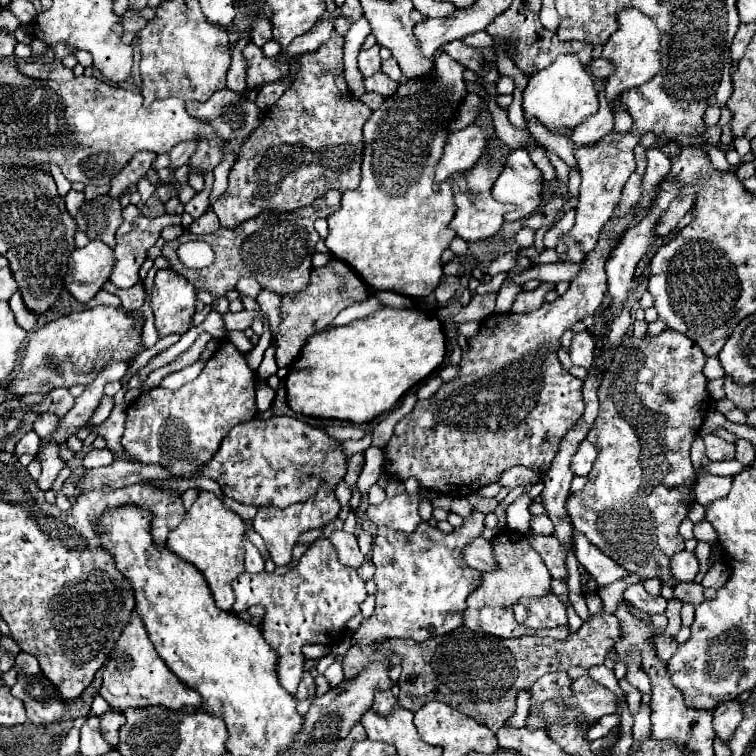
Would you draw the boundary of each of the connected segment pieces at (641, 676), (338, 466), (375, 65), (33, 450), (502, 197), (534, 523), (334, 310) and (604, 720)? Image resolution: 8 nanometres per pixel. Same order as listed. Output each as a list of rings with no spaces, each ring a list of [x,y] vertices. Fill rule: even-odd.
[[[631,650],[629,652],[629,672],[627,672],[627,680],[635,686],[635,688],[639,688],[639,692],[641,694],[651,694],[651,680],[645,676],[645,672],[639,668],[639,664],[637,664],[637,660],[639,660],[639,652],[635,652],[635,650]]]
[[[273,416],[235,426],[199,476],[213,478],[225,496],[241,504],[287,508],[295,502],[307,502],[317,494],[321,484],[335,490],[347,474],[347,460],[341,442],[323,428],[315,428],[297,418]]]
[[[373,46],[369,50],[361,50],[359,52],[359,70],[361,74],[367,78],[367,76],[373,76],[375,72],[379,72],[381,68],[381,58],[379,58],[379,46]]]
[[[29,432],[29,434],[25,434],[25,436],[19,440],[19,444],[17,444],[17,448],[15,448],[15,454],[17,454],[17,456],[21,456],[21,454],[37,454],[39,444],[41,444],[41,438],[39,438],[35,432]]]
[[[513,150],[507,166],[493,186],[499,202],[514,204],[515,210],[504,215],[507,222],[522,220],[535,212],[543,196],[543,174],[529,158],[527,150]]]
[[[533,516],[531,520],[531,528],[535,534],[543,534],[543,536],[551,536],[553,534],[553,522],[547,516]]]
[[[331,260],[327,266],[313,268],[309,286],[305,290],[291,292],[291,294],[283,296],[283,316],[281,316],[279,330],[275,334],[277,366],[283,368],[283,366],[293,364],[299,356],[299,350],[303,348],[303,344],[307,342],[309,336],[325,330],[343,308],[351,306],[353,302],[363,302],[367,296],[369,296],[367,286],[345,262]]]
[[[616,713],[603,716],[588,730],[586,739],[592,742],[606,736],[617,723],[618,715]]]

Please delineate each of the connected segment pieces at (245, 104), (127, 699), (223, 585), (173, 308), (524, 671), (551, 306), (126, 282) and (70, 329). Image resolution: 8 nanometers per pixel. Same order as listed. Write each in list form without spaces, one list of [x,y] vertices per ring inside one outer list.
[[[227,88],[215,92],[207,102],[185,102],[185,110],[197,120],[209,120],[215,132],[225,140],[245,142],[261,122],[257,104]]]
[[[137,614],[131,616],[127,630],[115,644],[115,652],[111,652],[107,664],[103,666],[103,686],[99,692],[109,706],[125,714],[127,708],[147,708],[147,706],[163,706],[173,712],[195,712],[201,708],[201,696],[187,688],[159,658],[155,652],[147,630]]]
[[[199,492],[197,502],[185,514],[183,522],[173,532],[169,532],[169,538],[167,538],[167,548],[171,552],[175,552],[179,558],[191,562],[193,566],[197,566],[203,572],[203,576],[209,582],[209,588],[215,596],[215,604],[221,610],[231,610],[231,606],[235,602],[231,582],[239,574],[245,572],[243,534],[245,534],[245,524],[237,512],[225,508],[223,502],[215,494]]]
[[[159,270],[155,276],[155,290],[151,306],[155,312],[155,328],[159,338],[175,332],[183,334],[193,324],[197,304],[197,290],[191,282],[171,270]]]
[[[593,614],[581,628],[567,636],[565,640],[551,640],[539,636],[523,638],[495,638],[485,634],[475,634],[469,628],[461,626],[445,636],[435,636],[425,642],[391,638],[387,644],[363,646],[353,644],[343,656],[345,680],[359,676],[371,662],[383,660],[383,656],[397,654],[401,658],[401,676],[399,676],[399,704],[411,712],[417,712],[423,704],[431,700],[447,702],[459,712],[471,716],[479,724],[497,732],[503,722],[517,708],[517,694],[529,690],[533,682],[555,670],[569,670],[571,666],[599,666],[605,662],[605,656],[619,642],[619,620],[613,614]]]
[[[627,214],[617,220],[609,220],[601,232],[599,244],[593,252],[585,256],[585,266],[581,274],[571,282],[569,290],[555,302],[547,302],[535,312],[529,314],[491,314],[481,320],[479,334],[465,346],[463,358],[459,364],[459,374],[451,382],[443,382],[441,388],[429,398],[419,400],[411,414],[395,424],[395,432],[387,446],[383,448],[387,476],[399,476],[401,482],[407,478],[417,478],[421,488],[445,494],[449,498],[465,498],[477,488],[493,484],[499,476],[513,466],[535,468],[537,472],[547,472],[559,440],[583,414],[583,396],[581,380],[571,376],[557,360],[559,340],[567,328],[573,328],[575,322],[591,316],[603,302],[607,290],[605,262],[613,250],[613,242],[607,240],[609,232],[625,232],[633,216]]]
[[[129,204],[125,210],[123,210],[123,224],[119,226],[117,230],[117,246],[115,246],[115,268],[113,268],[113,274],[111,274],[111,282],[119,288],[131,288],[135,284],[139,284],[139,268],[141,264],[145,262],[145,254],[151,246],[155,246],[155,242],[159,240],[161,236],[161,230],[169,224],[181,224],[181,216],[179,214],[163,214],[159,218],[145,218],[141,214],[141,210],[133,204]]]
[[[97,306],[83,312],[73,312],[69,316],[55,318],[43,328],[35,330],[23,348],[21,372],[7,386],[7,392],[15,396],[25,396],[33,392],[47,394],[53,388],[71,388],[75,384],[91,384],[97,374],[111,360],[133,362],[135,354],[141,350],[141,334],[145,320],[133,318],[131,312],[113,306]]]

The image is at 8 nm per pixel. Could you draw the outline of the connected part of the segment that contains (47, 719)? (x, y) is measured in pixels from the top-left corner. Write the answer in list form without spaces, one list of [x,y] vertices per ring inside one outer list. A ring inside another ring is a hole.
[[[19,652],[15,658],[15,668],[17,682],[11,688],[11,694],[23,700],[29,722],[39,726],[55,724],[57,716],[61,716],[65,710],[65,702],[59,700],[55,686],[43,676],[37,660]]]

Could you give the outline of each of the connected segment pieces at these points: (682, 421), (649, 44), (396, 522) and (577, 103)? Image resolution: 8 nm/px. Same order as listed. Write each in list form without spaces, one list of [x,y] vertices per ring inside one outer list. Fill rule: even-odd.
[[[663,330],[657,336],[643,338],[631,334],[623,336],[597,390],[601,408],[587,436],[587,440],[599,448],[599,460],[595,460],[585,488],[569,494],[565,502],[575,532],[587,536],[593,546],[629,572],[643,578],[661,578],[671,586],[675,586],[675,580],[671,580],[667,564],[675,552],[683,550],[679,524],[687,518],[695,502],[697,474],[689,460],[689,448],[711,406],[707,378],[701,372],[705,360],[703,350],[691,338],[675,330]]]
[[[633,8],[619,14],[619,30],[609,38],[603,48],[603,58],[607,58],[615,66],[615,72],[605,78],[605,92],[609,100],[619,100],[625,90],[649,82],[659,72],[659,40],[661,32],[659,28],[655,28],[655,22],[649,16],[643,16]]]
[[[405,492],[391,500],[387,498],[379,506],[369,506],[367,516],[377,526],[387,526],[399,532],[415,532],[415,528],[421,524],[417,506],[419,506],[419,496],[409,496]]]
[[[569,54],[559,56],[551,66],[547,66],[547,70],[541,70],[535,76],[531,76],[523,92],[525,120],[535,118],[553,134],[559,130],[577,128],[591,114],[595,114],[597,108],[599,108],[597,90],[595,90],[593,76],[589,74],[589,68],[579,64],[577,56],[569,56]]]

